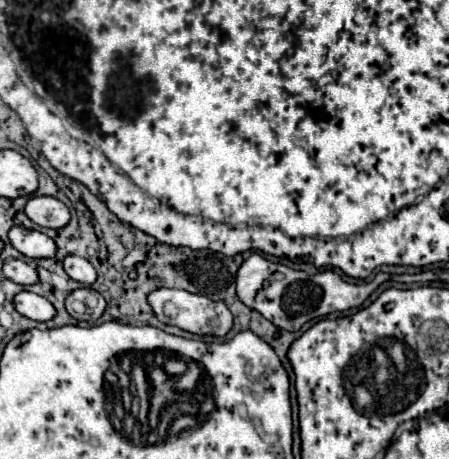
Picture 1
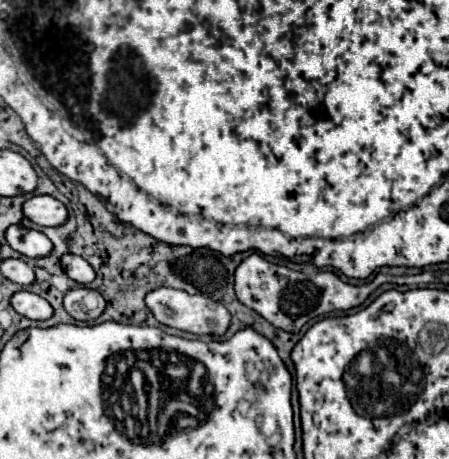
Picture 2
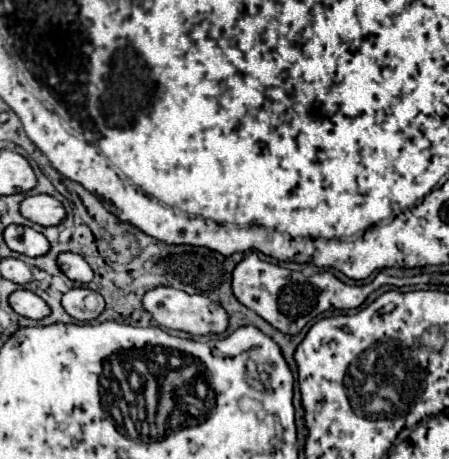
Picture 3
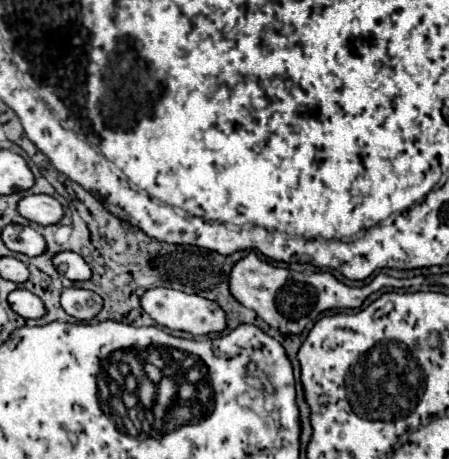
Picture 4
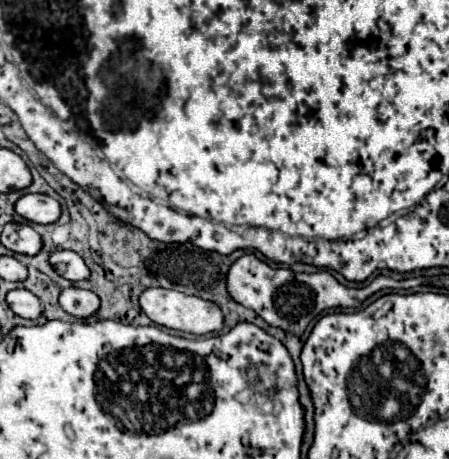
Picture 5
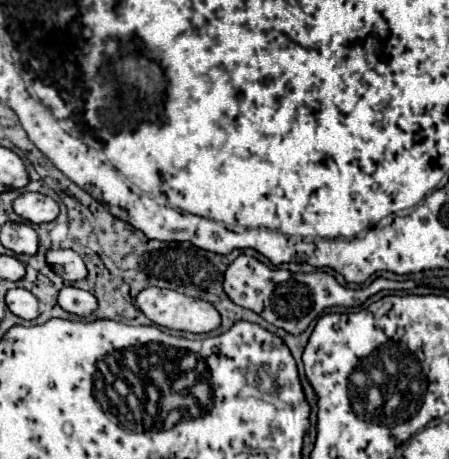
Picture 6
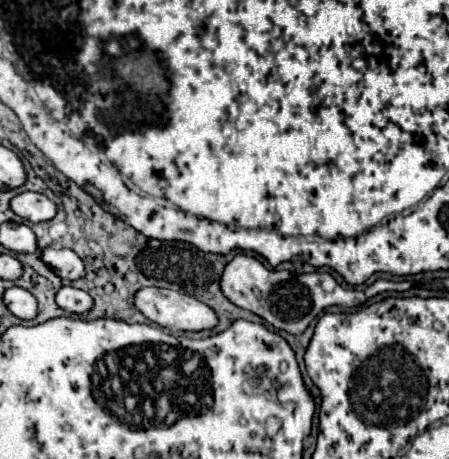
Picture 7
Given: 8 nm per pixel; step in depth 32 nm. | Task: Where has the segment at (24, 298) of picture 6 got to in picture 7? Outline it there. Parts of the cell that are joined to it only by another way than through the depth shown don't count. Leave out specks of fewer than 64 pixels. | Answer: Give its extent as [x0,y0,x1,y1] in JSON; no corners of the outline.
[4,288,36,320]

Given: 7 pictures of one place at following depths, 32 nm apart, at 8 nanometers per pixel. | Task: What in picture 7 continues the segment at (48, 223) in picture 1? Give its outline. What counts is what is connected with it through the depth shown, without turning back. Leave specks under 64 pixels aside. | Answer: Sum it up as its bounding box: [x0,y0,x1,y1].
[10,192,58,224]

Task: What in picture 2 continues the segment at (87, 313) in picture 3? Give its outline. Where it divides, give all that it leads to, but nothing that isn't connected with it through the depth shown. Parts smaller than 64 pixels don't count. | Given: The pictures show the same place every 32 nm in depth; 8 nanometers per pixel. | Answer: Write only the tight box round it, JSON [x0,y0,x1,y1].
[64,288,106,322]

